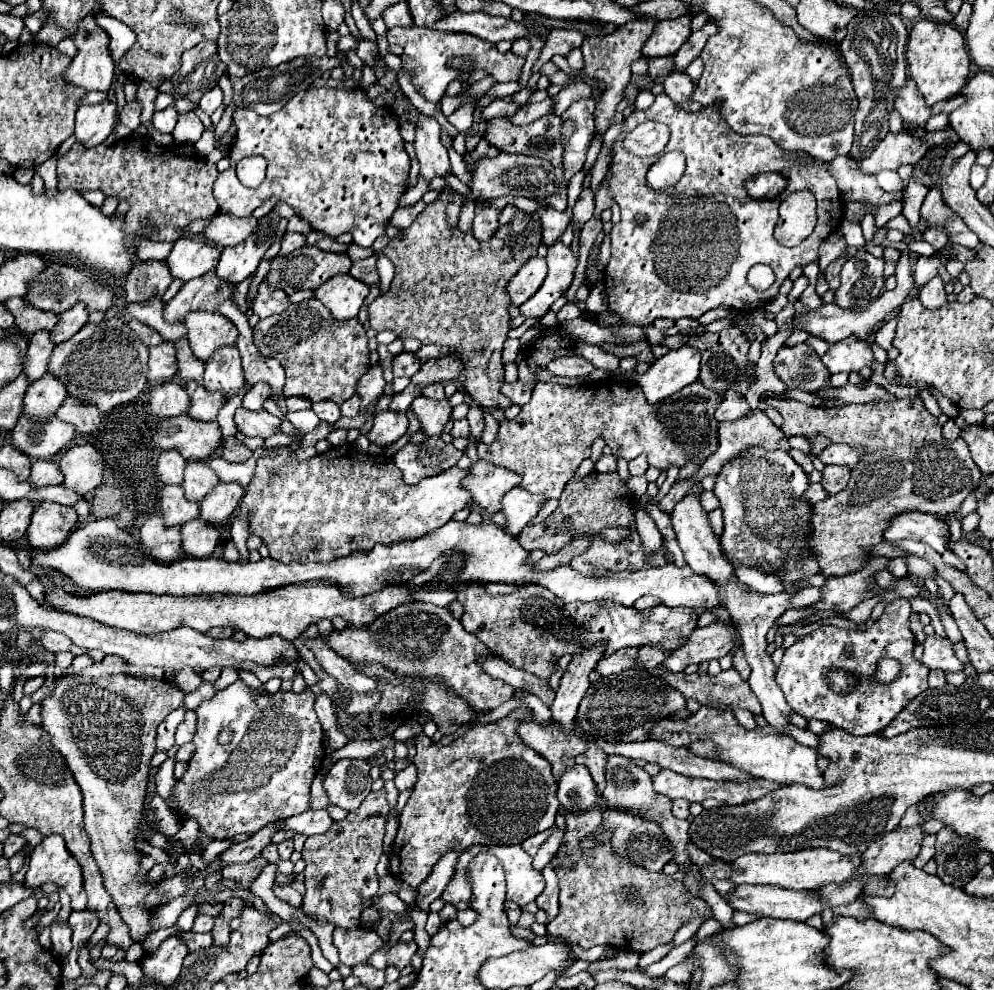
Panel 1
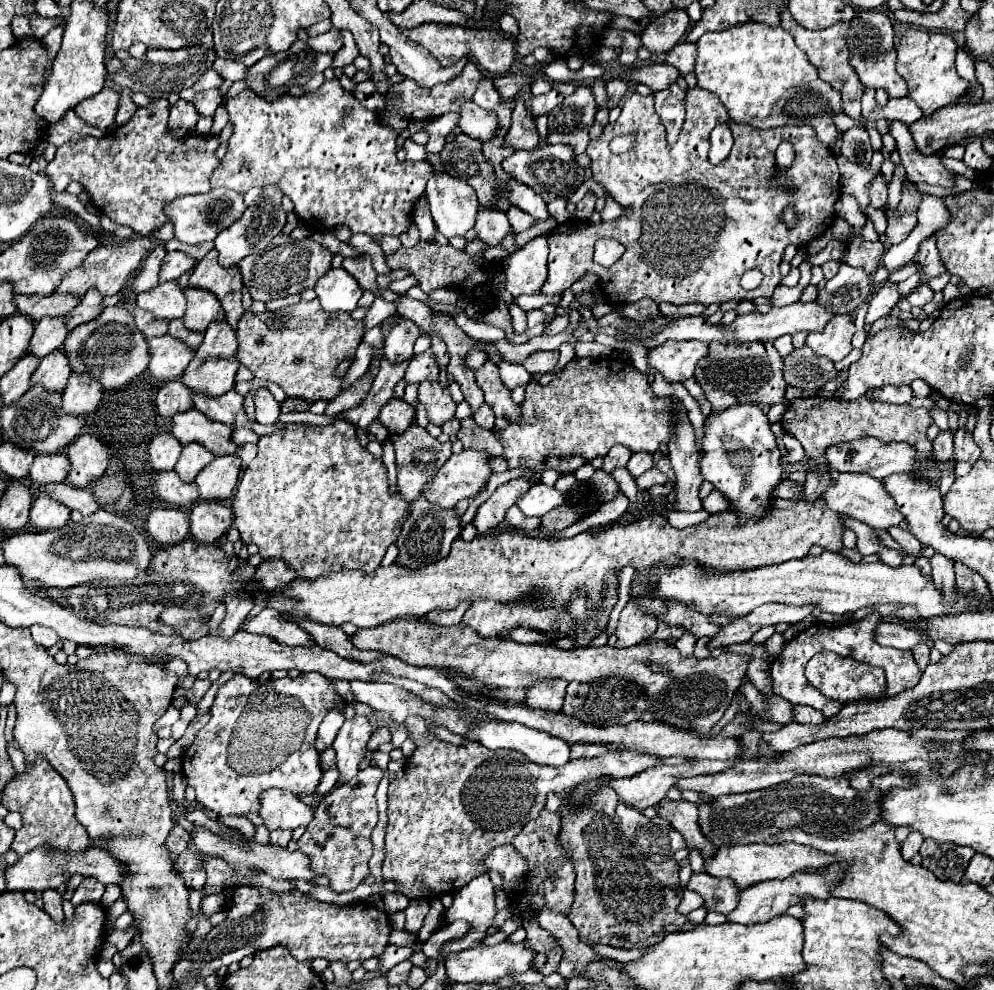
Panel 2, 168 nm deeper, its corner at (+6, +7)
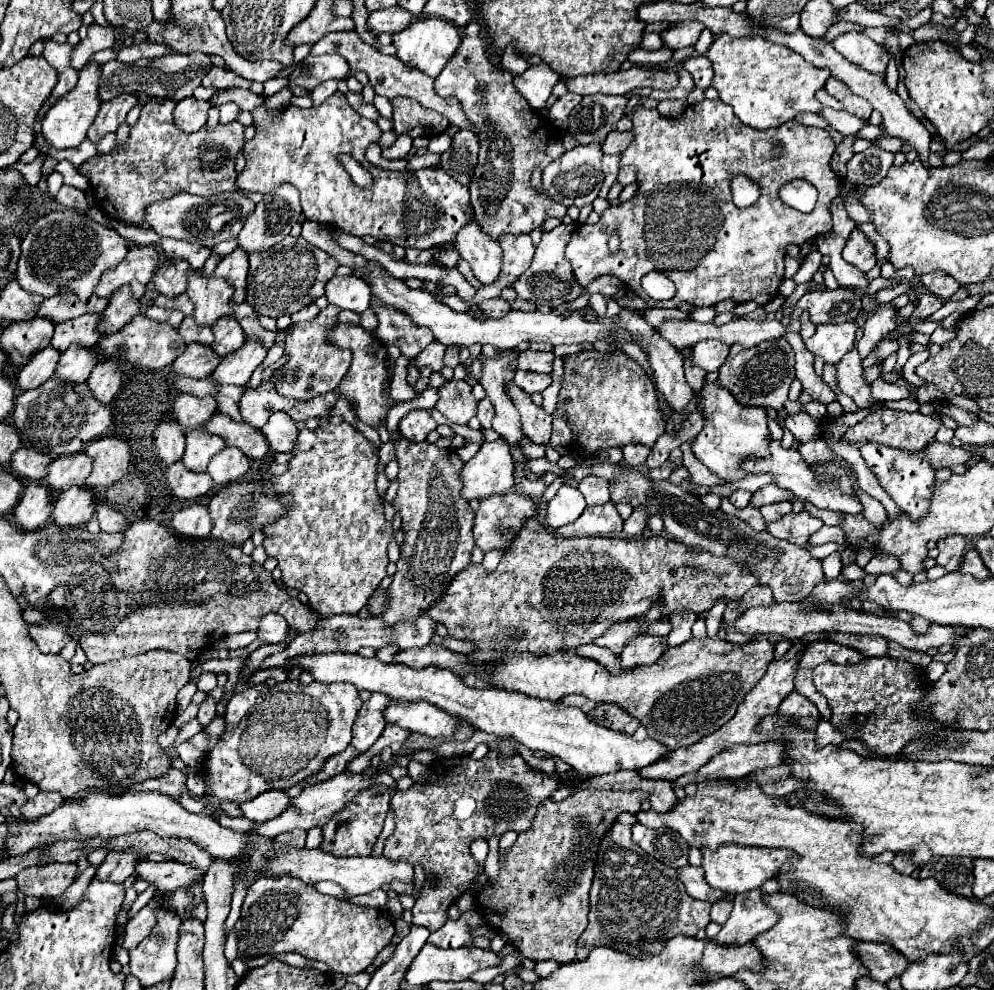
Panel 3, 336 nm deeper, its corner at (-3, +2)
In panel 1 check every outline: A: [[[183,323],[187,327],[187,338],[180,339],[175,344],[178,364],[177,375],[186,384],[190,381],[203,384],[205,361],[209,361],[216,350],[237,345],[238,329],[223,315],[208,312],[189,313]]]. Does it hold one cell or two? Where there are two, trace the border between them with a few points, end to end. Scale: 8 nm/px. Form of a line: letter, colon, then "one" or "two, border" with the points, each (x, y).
A: two, border (187, 338), (191, 352), (204, 362)

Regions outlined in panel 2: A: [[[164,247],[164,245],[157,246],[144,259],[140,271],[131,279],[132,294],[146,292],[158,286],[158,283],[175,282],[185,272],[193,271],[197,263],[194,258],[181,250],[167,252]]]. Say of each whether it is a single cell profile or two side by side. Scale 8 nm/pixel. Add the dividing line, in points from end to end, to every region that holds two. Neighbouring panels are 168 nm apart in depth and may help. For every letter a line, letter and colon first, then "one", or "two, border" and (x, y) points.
A: two, border (167, 252), (160, 264), (159, 282)

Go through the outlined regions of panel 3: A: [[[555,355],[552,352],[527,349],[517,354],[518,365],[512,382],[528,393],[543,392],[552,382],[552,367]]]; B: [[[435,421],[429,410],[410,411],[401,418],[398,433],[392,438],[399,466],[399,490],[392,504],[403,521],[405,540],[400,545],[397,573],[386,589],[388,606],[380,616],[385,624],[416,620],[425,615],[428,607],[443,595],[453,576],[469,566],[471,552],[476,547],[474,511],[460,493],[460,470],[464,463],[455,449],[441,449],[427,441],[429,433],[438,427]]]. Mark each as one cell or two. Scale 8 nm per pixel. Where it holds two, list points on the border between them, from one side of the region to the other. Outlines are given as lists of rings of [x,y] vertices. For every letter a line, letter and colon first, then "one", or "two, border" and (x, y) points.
A: two, border (518, 368), (534, 372), (549, 375)
B: two, border (398, 431), (409, 441), (418, 442), (426, 440)

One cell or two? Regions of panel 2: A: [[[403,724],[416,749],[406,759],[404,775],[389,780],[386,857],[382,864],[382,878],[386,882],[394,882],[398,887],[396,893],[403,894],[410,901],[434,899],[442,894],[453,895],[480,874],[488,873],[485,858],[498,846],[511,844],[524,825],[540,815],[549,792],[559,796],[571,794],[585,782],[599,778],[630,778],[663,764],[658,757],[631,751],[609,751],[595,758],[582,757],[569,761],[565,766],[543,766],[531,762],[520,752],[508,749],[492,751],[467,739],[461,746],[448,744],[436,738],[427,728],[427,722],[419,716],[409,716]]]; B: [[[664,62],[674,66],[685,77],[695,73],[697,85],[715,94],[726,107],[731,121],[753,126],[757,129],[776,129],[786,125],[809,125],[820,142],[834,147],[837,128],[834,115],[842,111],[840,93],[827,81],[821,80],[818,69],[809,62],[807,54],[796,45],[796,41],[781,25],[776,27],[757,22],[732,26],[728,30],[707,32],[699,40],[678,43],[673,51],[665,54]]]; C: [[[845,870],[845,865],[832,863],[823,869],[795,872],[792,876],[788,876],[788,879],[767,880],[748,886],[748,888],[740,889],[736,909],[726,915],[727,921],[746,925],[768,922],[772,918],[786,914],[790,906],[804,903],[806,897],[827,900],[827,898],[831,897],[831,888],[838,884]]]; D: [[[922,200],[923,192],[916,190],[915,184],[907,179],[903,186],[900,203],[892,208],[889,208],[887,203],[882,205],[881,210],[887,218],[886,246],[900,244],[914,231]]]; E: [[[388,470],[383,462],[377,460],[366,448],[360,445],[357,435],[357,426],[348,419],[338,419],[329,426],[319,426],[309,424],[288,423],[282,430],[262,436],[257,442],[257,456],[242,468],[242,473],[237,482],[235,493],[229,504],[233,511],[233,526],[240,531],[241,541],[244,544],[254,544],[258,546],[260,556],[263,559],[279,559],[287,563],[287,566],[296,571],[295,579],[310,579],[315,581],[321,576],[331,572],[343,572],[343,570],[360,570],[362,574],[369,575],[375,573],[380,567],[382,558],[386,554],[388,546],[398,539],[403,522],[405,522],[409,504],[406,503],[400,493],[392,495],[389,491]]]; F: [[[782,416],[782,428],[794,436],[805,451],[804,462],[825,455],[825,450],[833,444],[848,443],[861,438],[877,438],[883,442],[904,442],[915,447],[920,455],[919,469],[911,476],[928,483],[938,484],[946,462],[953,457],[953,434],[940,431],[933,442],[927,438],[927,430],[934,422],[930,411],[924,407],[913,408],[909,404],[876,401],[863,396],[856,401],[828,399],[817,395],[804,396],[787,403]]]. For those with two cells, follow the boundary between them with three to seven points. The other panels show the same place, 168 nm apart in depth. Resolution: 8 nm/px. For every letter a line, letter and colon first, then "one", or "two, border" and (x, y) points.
A: one
B: two, border (696, 43), (696, 58), (695, 72)
C: one
D: one
E: one
F: two, border (933, 442), (930, 456), (935, 460), (945, 462)

